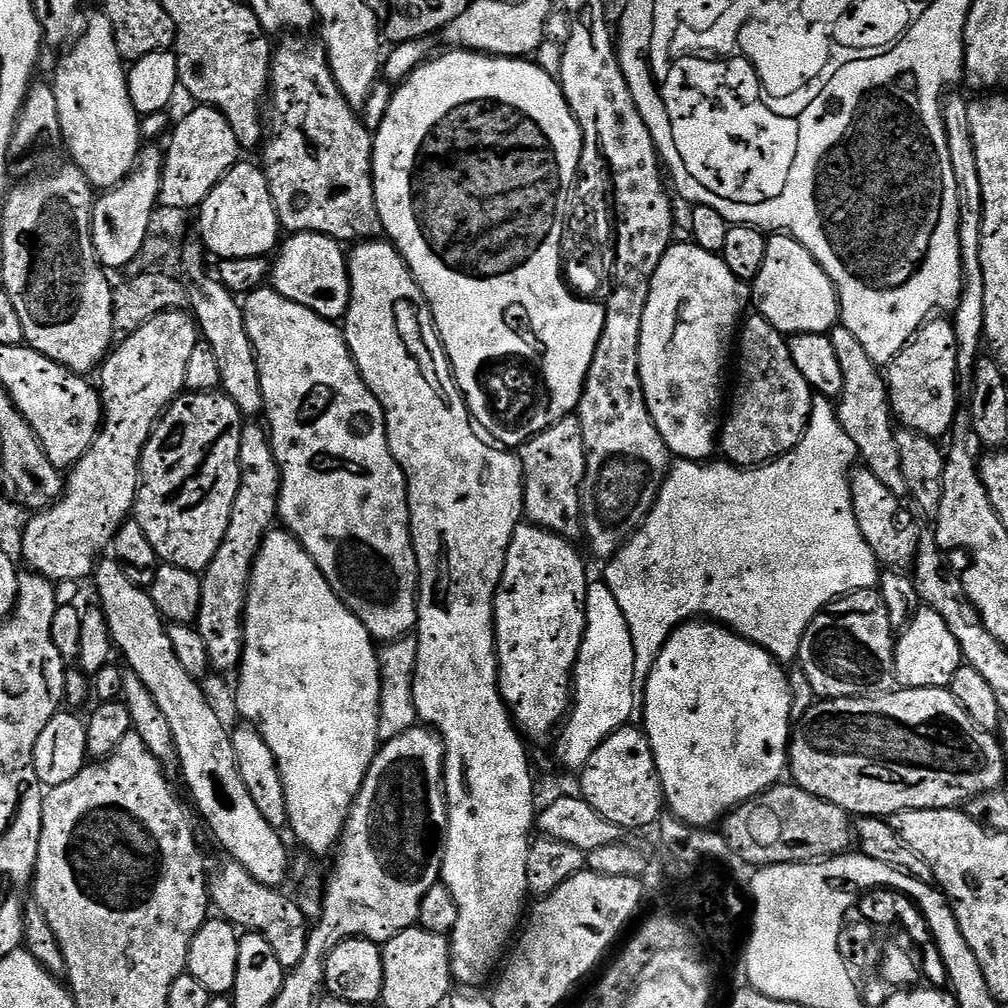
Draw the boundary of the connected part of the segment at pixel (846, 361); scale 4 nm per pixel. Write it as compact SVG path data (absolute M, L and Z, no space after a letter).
M843 326L832 329L834 351L838 353L838 362L842 366L844 391L838 397L836 417L842 422L842 430L850 434L850 442L854 442L863 467L869 468L882 486L890 490L901 502L911 501L912 495L906 486L906 478L902 478L902 458L896 441L897 429L892 428L894 417L888 402L888 385L881 369L862 350L862 342L850 334Z

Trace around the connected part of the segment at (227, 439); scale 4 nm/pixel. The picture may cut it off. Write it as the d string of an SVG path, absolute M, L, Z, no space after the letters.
M185 391L176 397L168 411L160 417L160 423L152 431L140 459L140 490L136 494L134 519L146 530L150 546L165 564L173 564L200 574L214 562L214 554L226 538L230 526L230 514L234 510L234 498L238 498L240 463L238 446L246 423L238 406L223 391Z

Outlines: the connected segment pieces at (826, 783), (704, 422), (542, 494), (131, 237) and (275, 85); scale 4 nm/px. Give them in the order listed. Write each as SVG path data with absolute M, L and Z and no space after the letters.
M900 688L887 692L884 696L851 696L850 698L823 698L815 701L813 708L804 712L804 717L799 717L798 723L790 733L790 747L788 750L788 762L790 765L791 779L802 790L838 806L847 812L849 817L878 816L891 818L899 812L906 810L934 810L935 808L959 809L967 805L969 800L981 796L987 792L995 792L1001 787L1004 780L1004 756L1006 749L1000 745L997 733L989 730L985 725L976 724L974 718L960 705L958 698L948 688Z
M694 242L687 243L673 243L662 262L658 262L658 270L654 270L646 310L642 314L638 362L650 418L658 434L662 434L669 453L681 460L708 462L718 452L722 427L720 407L726 404L724 351L728 348L728 339L737 335L738 325L745 315L744 307L747 304L749 307L750 288L732 273L730 266L726 266L723 255L702 250Z
M569 414L542 430L518 449L524 468L524 516L539 528L550 530L570 541L584 531L580 487L586 474L586 450L579 415Z
M156 146L143 149L132 173L92 205L92 241L96 257L105 268L122 270L142 250L142 244L153 231L152 215L160 199L160 174L164 171L164 152Z
M292 38L281 40L284 41L278 44L272 58L270 139L262 148L262 167L274 198L280 227L292 234L317 232L341 242L379 240L385 231L378 214L376 181L372 178L373 133L364 125L357 109L346 102L338 82L334 80L328 65L328 53L323 47L319 43L295 44Z

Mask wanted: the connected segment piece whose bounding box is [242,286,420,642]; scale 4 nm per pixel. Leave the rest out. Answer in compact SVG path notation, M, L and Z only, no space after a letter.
M265 286L249 292L243 297L242 307L244 321L246 322L246 334L250 334L250 342L254 346L254 354L258 362L258 374L262 382L262 394L264 395L264 407L266 409L267 427L272 437L272 449L274 458L280 467L280 510L279 519L284 520L283 527L296 537L296 541L304 547L314 558L318 570L322 570L324 577L330 582L330 586L338 594L338 598L350 611L357 616L366 626L376 642L395 642L409 635L415 629L418 618L418 606L420 605L420 571L412 545L412 528L408 524L408 478L400 469L400 463L394 458L388 441L388 427L382 406L378 398L366 386L358 366L348 349L348 343L344 340L344 333L333 321L314 314L306 306L298 302L290 302L290 298L282 298L275 288Z

